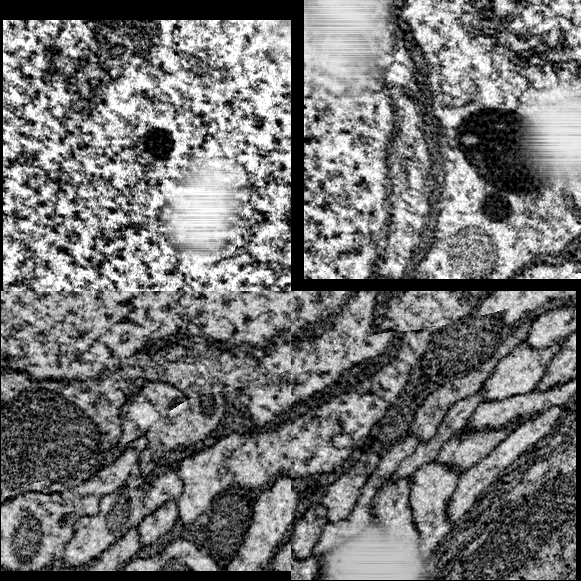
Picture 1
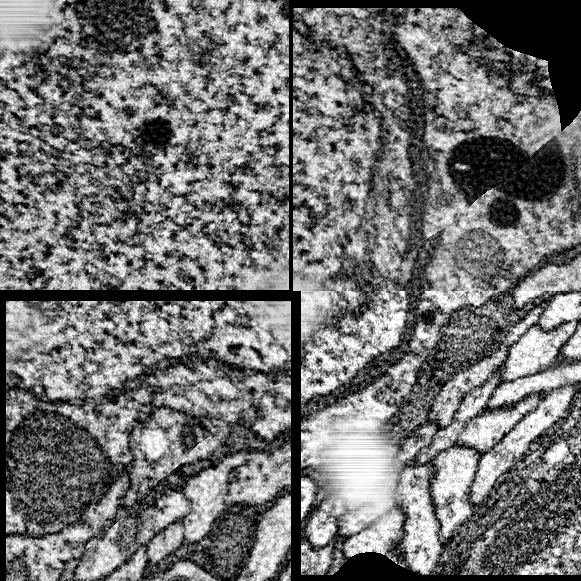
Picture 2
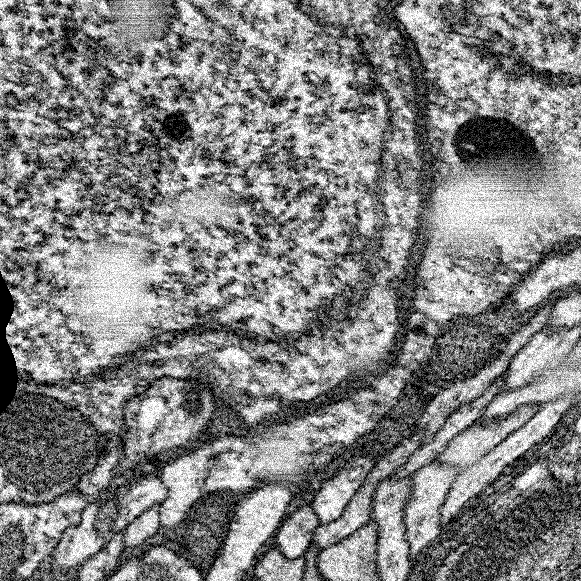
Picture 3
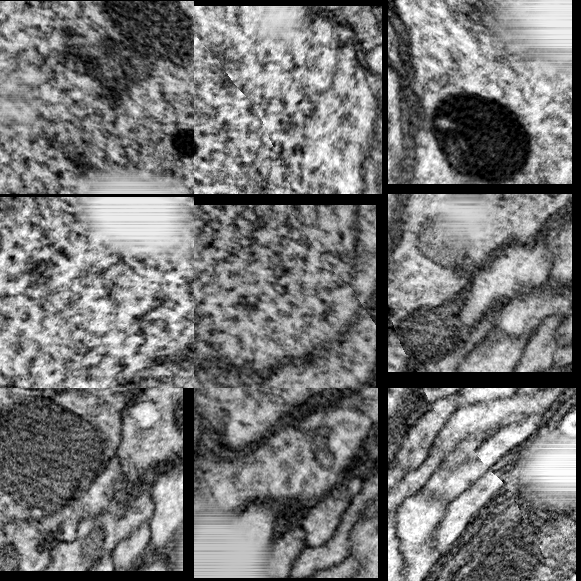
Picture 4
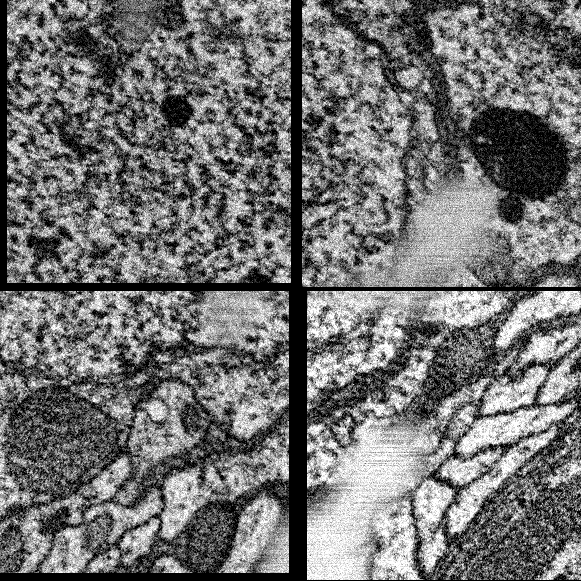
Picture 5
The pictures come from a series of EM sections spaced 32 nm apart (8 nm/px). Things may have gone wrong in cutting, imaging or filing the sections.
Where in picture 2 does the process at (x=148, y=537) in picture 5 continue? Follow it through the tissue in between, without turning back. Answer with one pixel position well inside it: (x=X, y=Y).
(x=168, y=541)

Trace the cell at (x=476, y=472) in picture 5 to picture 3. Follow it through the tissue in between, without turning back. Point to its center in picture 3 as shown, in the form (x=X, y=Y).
(x=468, y=448)

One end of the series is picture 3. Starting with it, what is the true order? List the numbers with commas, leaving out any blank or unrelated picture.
3, 2, 1, 4, 5

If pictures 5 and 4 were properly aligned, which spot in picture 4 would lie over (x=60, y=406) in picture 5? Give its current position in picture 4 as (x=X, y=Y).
(x=45, y=419)

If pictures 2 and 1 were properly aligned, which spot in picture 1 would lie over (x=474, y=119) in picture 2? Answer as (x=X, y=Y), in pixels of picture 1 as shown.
(x=477, y=92)

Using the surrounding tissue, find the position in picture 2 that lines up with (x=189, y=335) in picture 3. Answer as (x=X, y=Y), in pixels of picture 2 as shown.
(x=183, y=362)

